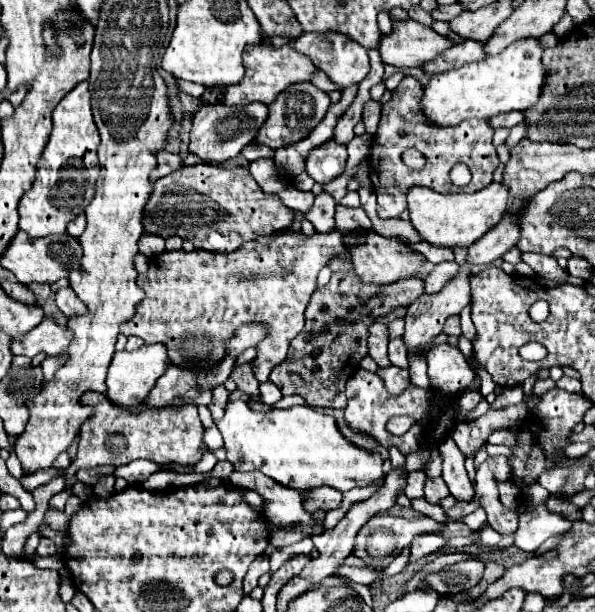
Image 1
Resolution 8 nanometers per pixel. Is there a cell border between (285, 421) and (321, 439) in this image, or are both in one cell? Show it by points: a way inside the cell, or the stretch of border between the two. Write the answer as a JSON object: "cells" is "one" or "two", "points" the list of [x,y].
{"cells":"one","points":[[303,437]]}

